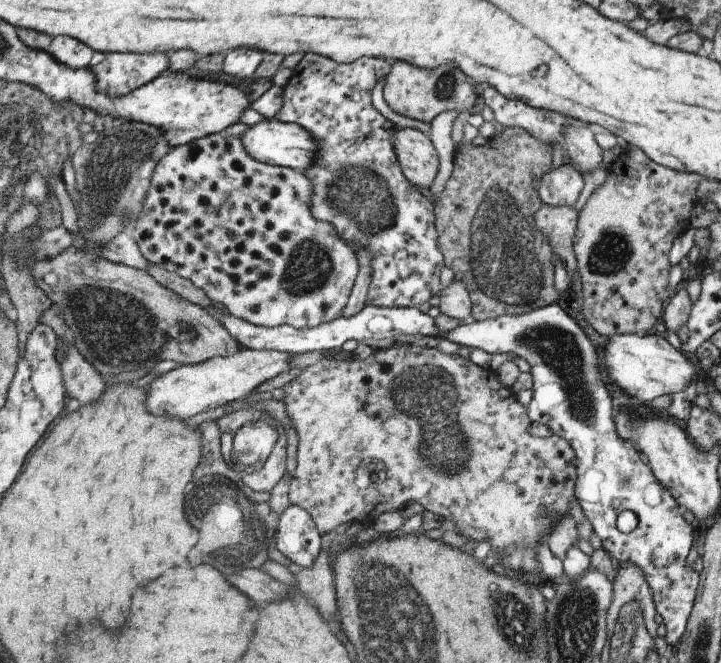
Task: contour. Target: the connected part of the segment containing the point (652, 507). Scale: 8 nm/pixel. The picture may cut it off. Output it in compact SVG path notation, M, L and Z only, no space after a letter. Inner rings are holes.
M559 304L537 308L521 316L503 316L487 322L465 322L463 326L441 332L435 318L423 314L419 308L379 308L367 306L357 316L341 316L335 322L321 324L319 328L263 328L237 316L223 316L221 310L207 308L213 316L223 320L225 328L239 340L243 348L251 350L281 350L289 354L305 354L315 350L337 350L347 340L369 344L371 340L395 340L399 334L433 336L455 342L467 348L481 348L489 354L509 352L523 358L529 364L533 378L533 396L527 404L529 420L547 426L553 436L567 440L577 456L577 484L575 500L581 506L585 518L591 522L593 532L601 538L601 550L619 564L635 564L645 574L645 580L653 592L653 604L665 624L665 642L677 646L681 640L691 608L695 604L695 592L699 586L699 574L685 566L687 552L691 548L691 526L683 520L683 510L675 498L657 482L649 464L641 462L641 452L627 440L615 434L615 420L611 418L611 398L605 390L605 382L597 368L597 352L587 340L583 330L575 324L571 314ZM631 510L639 518L639 526L629 534L617 530L617 514Z

